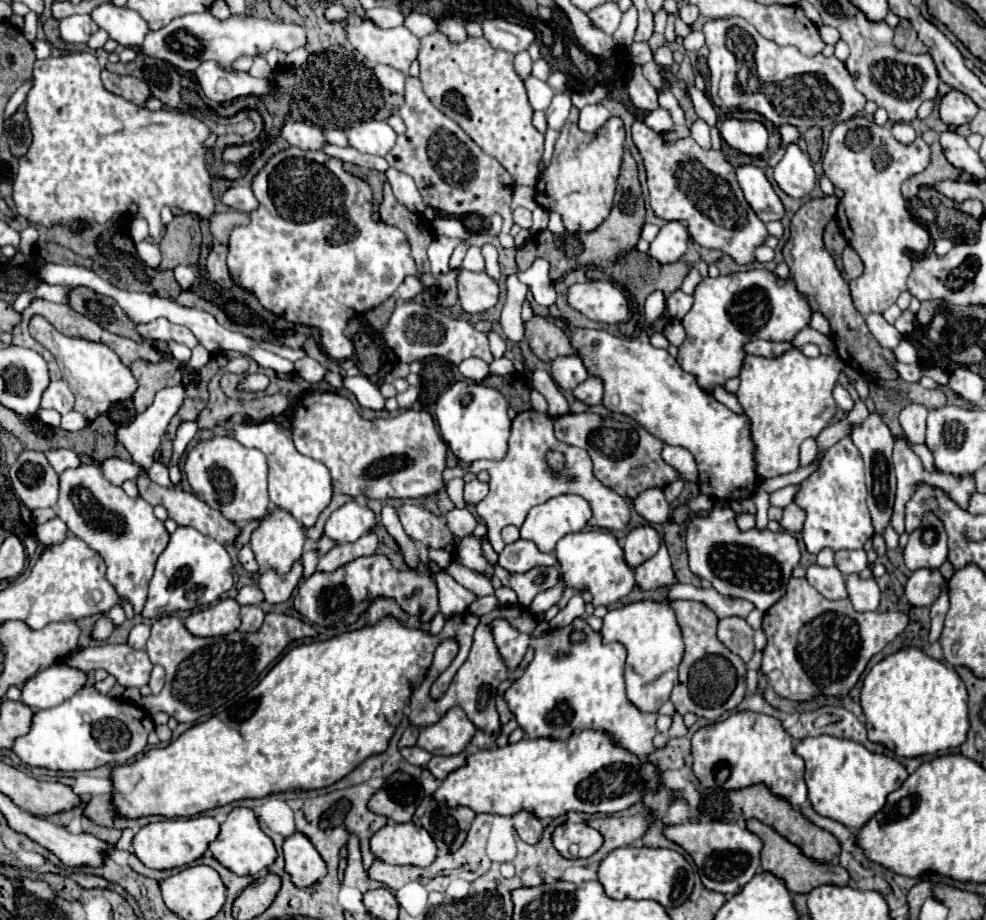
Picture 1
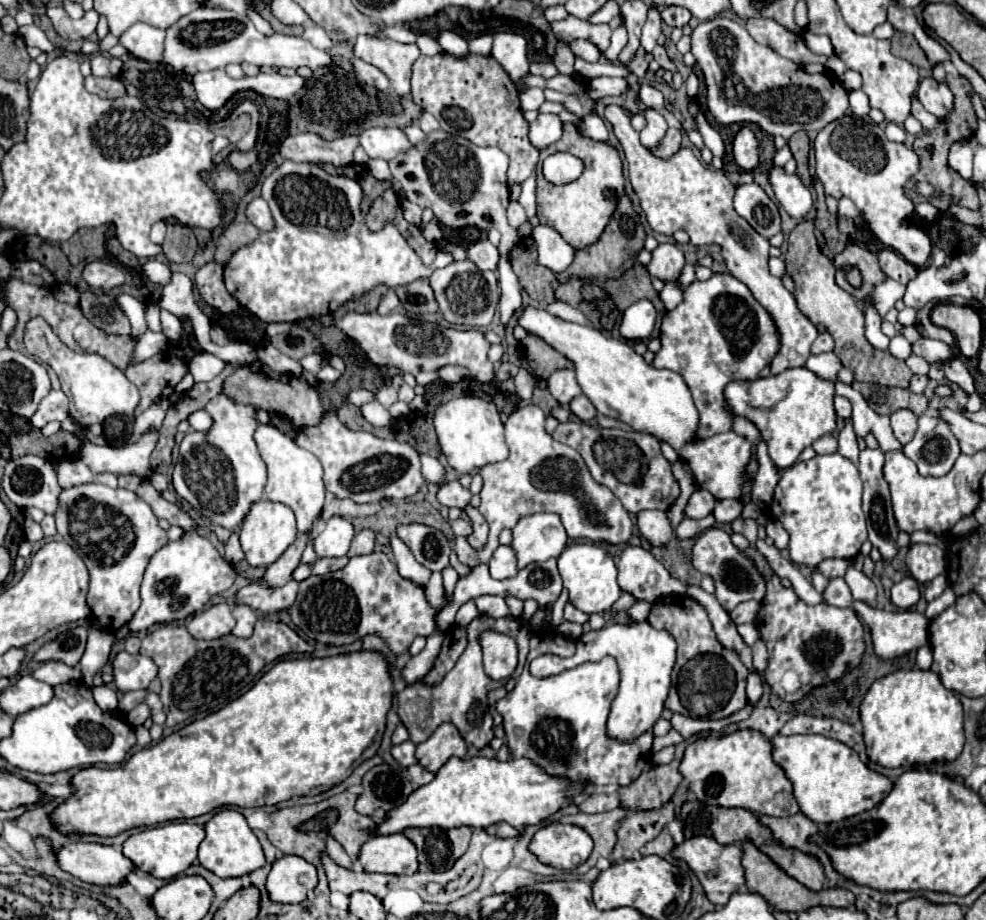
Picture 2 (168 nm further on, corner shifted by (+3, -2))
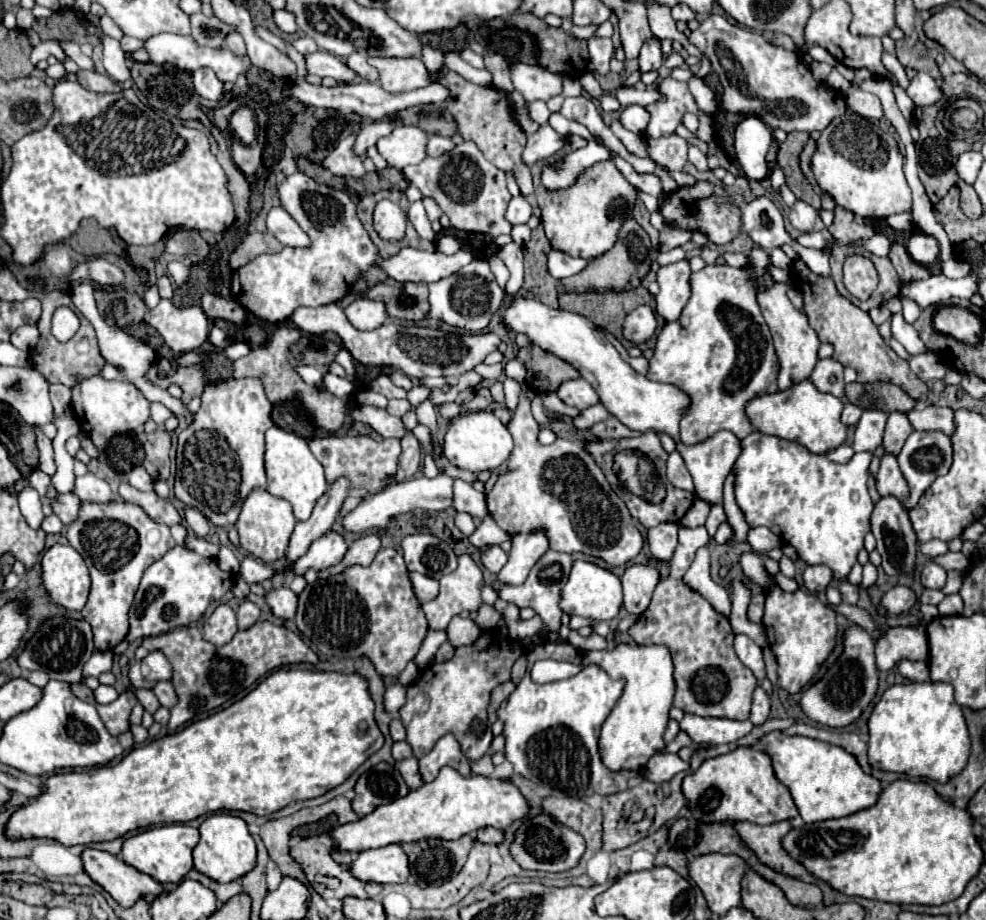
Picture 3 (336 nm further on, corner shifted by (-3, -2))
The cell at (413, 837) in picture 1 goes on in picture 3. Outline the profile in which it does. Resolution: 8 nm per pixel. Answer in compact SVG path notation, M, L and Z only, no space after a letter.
M389 844L359 852L351 864L351 874L363 882L407 882L411 868L403 848L399 844Z

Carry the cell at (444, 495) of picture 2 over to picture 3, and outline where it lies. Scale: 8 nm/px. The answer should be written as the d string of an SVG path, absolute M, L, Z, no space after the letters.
M439 474L437 478L429 480L429 478L415 478L415 480L403 480L399 484L393 484L389 488L385 488L379 494L367 494L365 500L353 510L349 512L345 518L341 518L341 524L351 530L351 532L365 532L369 528L385 528L389 524L391 518L421 508L421 510L445 510L451 508L453 502L453 486L451 486L451 478L445 474Z

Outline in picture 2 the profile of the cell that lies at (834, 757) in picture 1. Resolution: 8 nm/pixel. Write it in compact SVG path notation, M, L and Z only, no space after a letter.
M797 734L797 736L773 736L773 760L783 768L785 776L793 784L793 796L799 810L817 824L839 822L843 818L871 810L889 794L893 782L883 774L869 770L855 750L843 742L819 736L819 734Z

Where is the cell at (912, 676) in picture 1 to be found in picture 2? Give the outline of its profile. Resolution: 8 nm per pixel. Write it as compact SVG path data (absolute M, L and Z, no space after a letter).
M897 670L873 682L861 702L867 756L883 768L953 762L963 750L963 708L959 698L931 670Z

